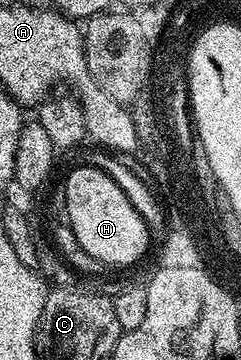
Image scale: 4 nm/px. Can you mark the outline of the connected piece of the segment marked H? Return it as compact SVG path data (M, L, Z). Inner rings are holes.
M71 167L67 184L61 188L65 218L79 248L88 260L108 263L111 267L127 267L149 251L149 236L145 221L117 185L117 181L98 168Z

